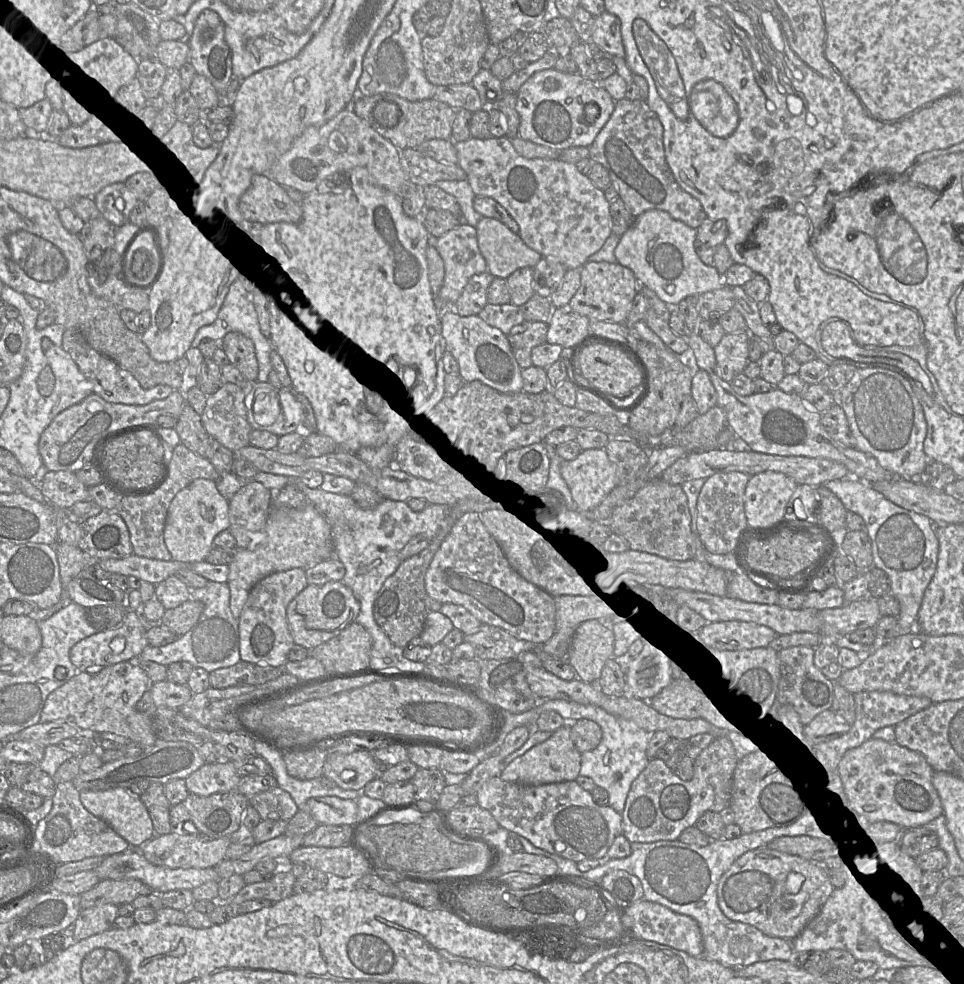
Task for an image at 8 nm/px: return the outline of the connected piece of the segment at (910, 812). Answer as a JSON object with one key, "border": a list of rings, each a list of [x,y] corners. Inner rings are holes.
{"border":[[[870,738],[860,746],[849,749],[841,758],[839,768],[847,782],[851,804],[868,820],[886,820],[904,829],[921,827],[943,814],[940,797],[932,784],[935,772],[925,757],[896,742]]]}

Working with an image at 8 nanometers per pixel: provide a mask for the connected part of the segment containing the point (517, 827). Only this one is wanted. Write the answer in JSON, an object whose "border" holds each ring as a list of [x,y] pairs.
{"border":[[[492,777],[478,790],[477,804],[488,810],[499,826],[514,832],[534,846],[556,854],[573,862],[605,859],[614,839],[623,833],[622,813],[611,806],[600,806],[593,800],[591,792],[583,789],[574,781],[565,781],[543,785],[523,785]]]}

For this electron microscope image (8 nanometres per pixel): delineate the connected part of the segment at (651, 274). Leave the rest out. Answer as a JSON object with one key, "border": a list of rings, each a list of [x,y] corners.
{"border":[[[648,210],[637,216],[629,229],[621,236],[614,254],[622,266],[629,268],[637,278],[639,287],[648,287],[668,306],[674,308],[688,296],[698,296],[727,286],[724,277],[714,266],[704,264],[697,254],[697,230],[674,219],[662,210]]]}

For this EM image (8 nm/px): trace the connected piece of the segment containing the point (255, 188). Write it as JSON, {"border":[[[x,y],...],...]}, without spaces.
{"border":[[[265,175],[252,177],[239,203],[247,223],[264,226],[276,222],[299,223],[303,217],[302,204],[294,202],[285,187]]]}

